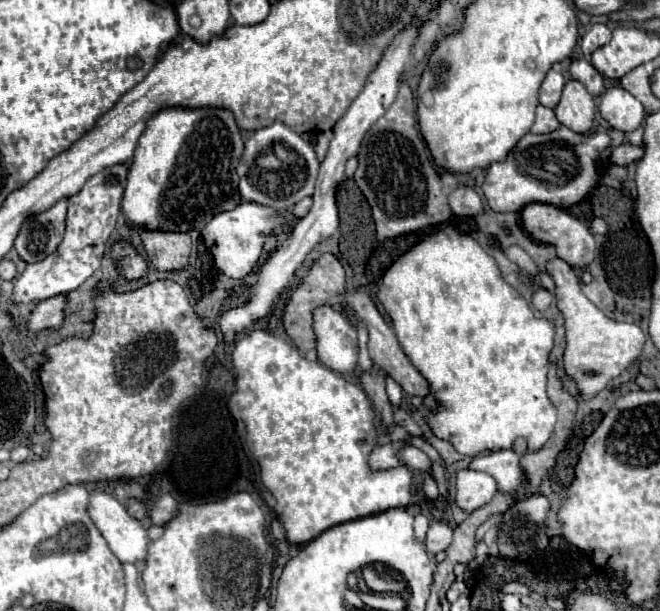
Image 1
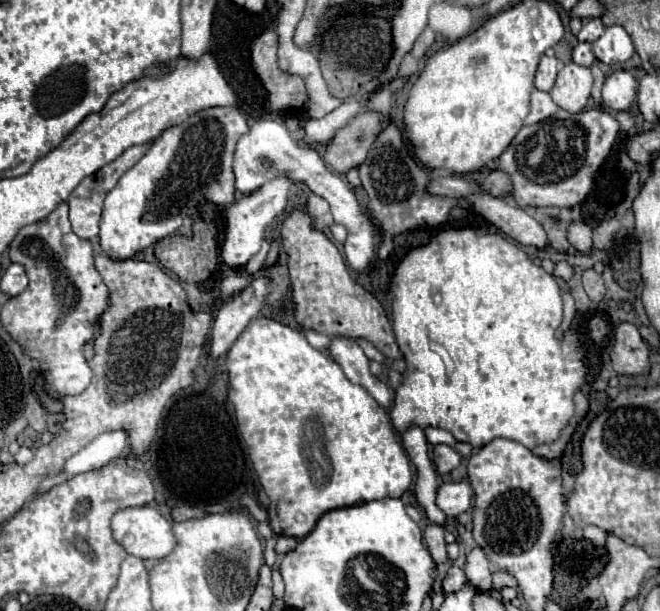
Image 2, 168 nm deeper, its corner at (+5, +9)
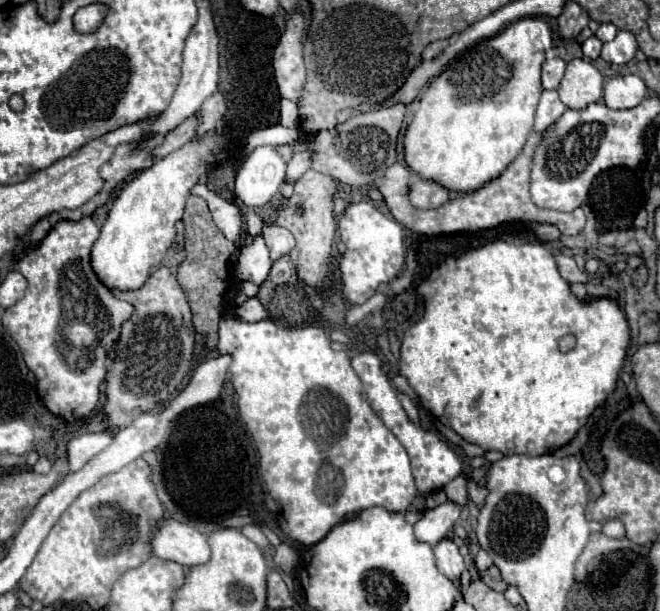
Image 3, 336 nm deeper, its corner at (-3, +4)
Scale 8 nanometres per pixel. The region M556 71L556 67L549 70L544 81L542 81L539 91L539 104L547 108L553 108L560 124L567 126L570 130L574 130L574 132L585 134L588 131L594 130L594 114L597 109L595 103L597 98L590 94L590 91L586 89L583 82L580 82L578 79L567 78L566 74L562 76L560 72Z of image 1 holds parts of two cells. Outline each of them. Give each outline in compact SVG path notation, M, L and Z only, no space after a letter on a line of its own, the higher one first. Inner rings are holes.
M556 67L549 70L544 81L542 81L542 85L540 85L539 104L547 108L556 108L558 102L560 102L567 78L566 74L562 76L560 72L556 71Z
M566 78L565 86L556 108L556 118L561 125L580 134L588 133L595 128L595 103L597 98L590 94L583 82Z

